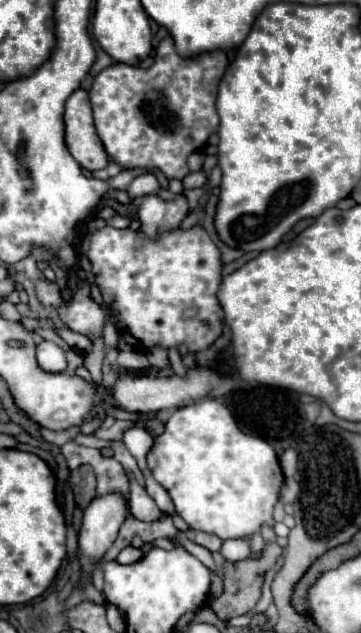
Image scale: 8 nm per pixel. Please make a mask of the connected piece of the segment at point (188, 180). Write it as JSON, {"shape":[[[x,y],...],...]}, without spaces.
{"shape":[[[190,172],[190,176],[186,176],[186,178],[182,180],[184,190],[190,190],[190,188],[202,188],[204,182],[206,182],[204,172]]]}

